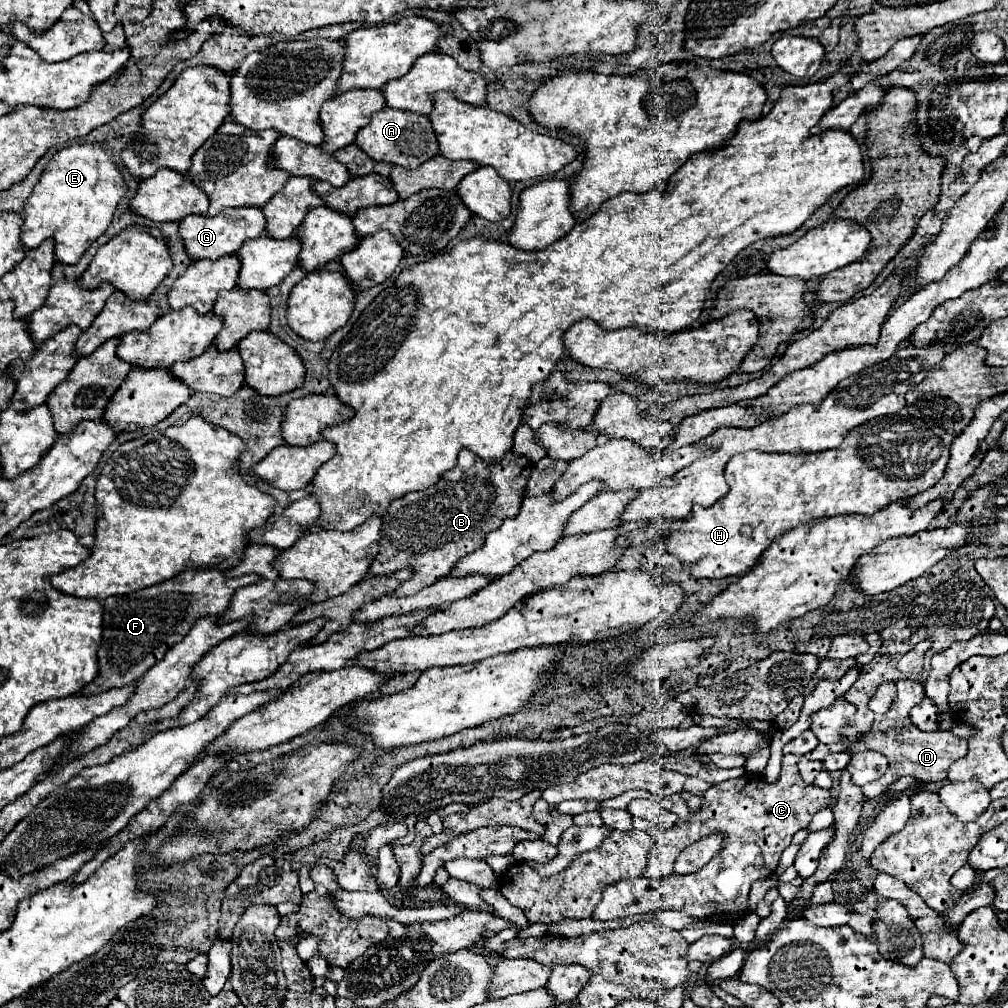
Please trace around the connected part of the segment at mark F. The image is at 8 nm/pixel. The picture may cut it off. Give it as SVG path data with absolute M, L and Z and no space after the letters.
M196 569L180 573L158 585L134 591L130 595L108 597L102 601L102 643L98 649L98 675L76 695L104 693L114 687L136 683L154 663L164 659L164 653L182 641L194 621L208 615L222 615L230 605L236 589L260 581L258 575L242 575L226 579L216 569Z

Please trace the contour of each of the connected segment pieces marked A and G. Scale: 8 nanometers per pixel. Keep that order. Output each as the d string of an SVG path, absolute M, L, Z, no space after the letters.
M382 109L372 115L372 121L356 135L356 145L374 161L400 165L404 169L416 169L424 161L438 155L438 141L426 115L414 115L398 109Z
M242 207L242 209L228 209L216 217L204 215L188 215L180 221L180 237L184 241L184 249L190 259L220 259L226 255L234 255L238 247L246 239L256 239L264 235L264 215L258 207Z

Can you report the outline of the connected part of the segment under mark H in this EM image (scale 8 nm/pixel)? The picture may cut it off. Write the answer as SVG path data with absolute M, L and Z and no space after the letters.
M890 415L870 419L854 427L848 431L838 449L820 451L818 455L770 455L760 451L734 455L724 467L724 477L730 485L728 495L708 509L694 505L690 519L682 521L682 525L664 539L664 549L680 559L680 563L686 565L690 575L696 579L746 575L778 535L798 527L800 523L834 515L874 515L898 499L912 497L934 487L948 465L952 441L954 435L948 435L938 427L930 427L920 419Z

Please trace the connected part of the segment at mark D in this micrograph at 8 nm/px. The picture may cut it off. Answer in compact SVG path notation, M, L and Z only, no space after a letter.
M898 681L896 687L898 687L898 695L892 703L892 709L888 713L875 717L872 725L873 729L870 730L870 733L864 735L864 739L860 739L860 741L846 741L850 745L850 749L872 749L872 751L884 753L890 759L890 765L888 765L884 777L862 787L862 793L868 799L878 797L896 777L902 777L902 775L912 775L916 779L924 779L924 781L932 781L932 783L944 781L946 773L948 773L948 767L954 761L966 757L966 753L968 753L966 739L956 737L950 731L924 733L918 727L914 727L914 723L910 723L910 717L908 717L910 709L916 703L920 703L920 699L924 697L922 683Z

